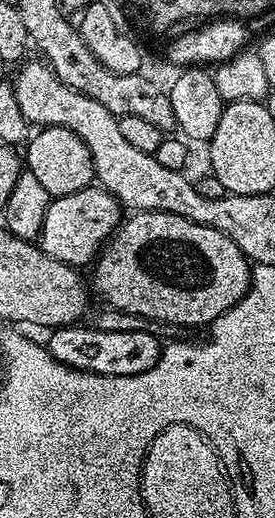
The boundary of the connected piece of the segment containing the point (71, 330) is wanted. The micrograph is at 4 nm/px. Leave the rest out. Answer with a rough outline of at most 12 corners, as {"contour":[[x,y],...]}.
{"contour":[[58,327],[55,361],[96,375],[134,375],[161,359],[146,331]]}

